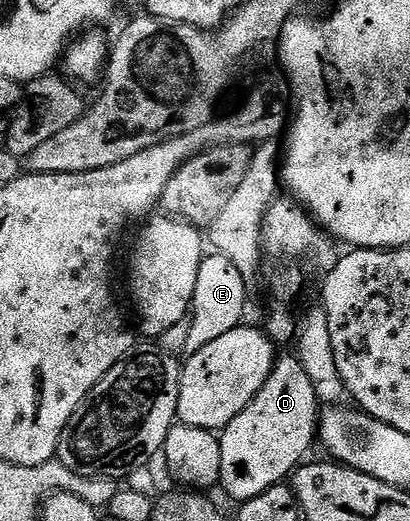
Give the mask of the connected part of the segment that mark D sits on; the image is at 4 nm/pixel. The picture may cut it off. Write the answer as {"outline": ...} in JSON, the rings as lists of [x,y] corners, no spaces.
{"outline":[[[297,355],[282,356],[273,367],[273,374],[263,383],[259,395],[248,407],[220,434],[222,449],[222,473],[220,488],[225,488],[229,497],[234,497],[237,503],[255,499],[255,495],[263,495],[271,487],[282,484],[306,460],[305,452],[312,447],[319,433],[319,402],[317,392],[303,371],[303,363]]]}

